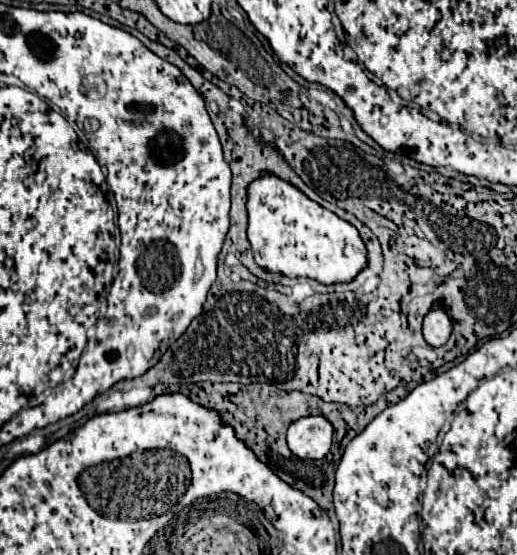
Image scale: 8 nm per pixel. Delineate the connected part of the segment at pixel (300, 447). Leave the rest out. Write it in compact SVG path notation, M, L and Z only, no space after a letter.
M323 415L297 419L287 429L287 445L299 459L323 459L329 453L333 427Z

